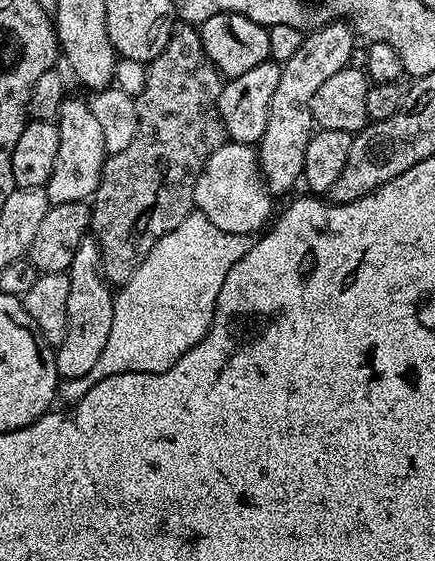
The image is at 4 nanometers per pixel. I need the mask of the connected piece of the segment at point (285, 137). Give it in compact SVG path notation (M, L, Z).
M330 21L320 29L312 29L304 36L301 48L293 59L282 62L281 80L273 91L273 103L269 103L269 123L265 123L265 135L257 143L257 160L264 185L272 195L287 193L300 184L305 167L305 147L313 132L311 104L321 83L329 75L348 68L349 55L357 45L357 34L348 22Z

